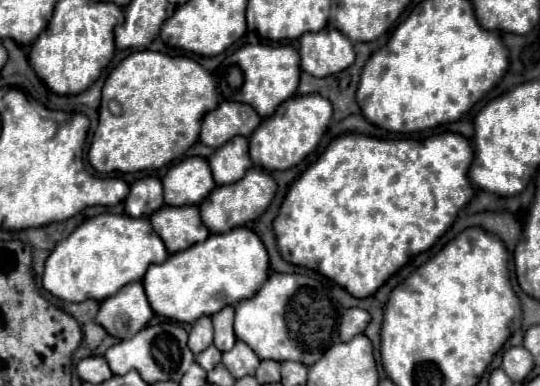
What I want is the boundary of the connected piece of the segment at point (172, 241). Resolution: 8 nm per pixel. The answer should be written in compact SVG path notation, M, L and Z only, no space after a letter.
M163 206L151 214L151 226L159 238L163 238L167 250L179 252L195 242L203 242L209 236L207 226L203 226L197 206Z

